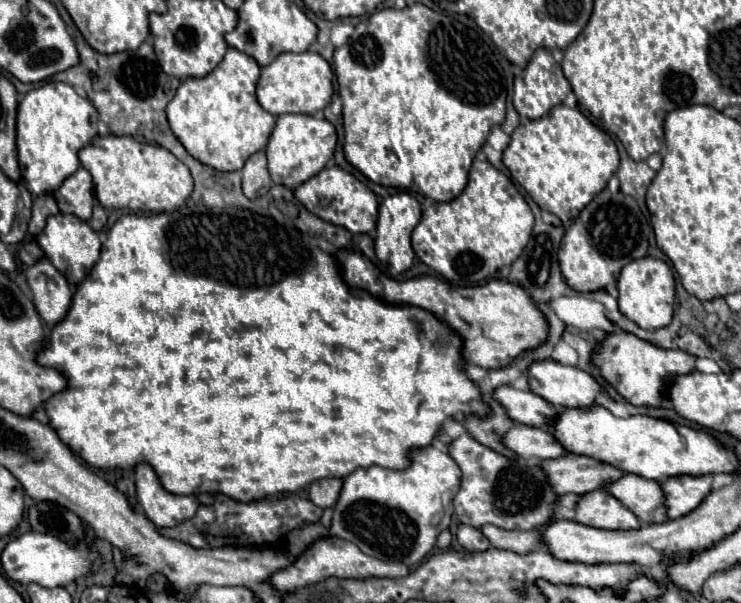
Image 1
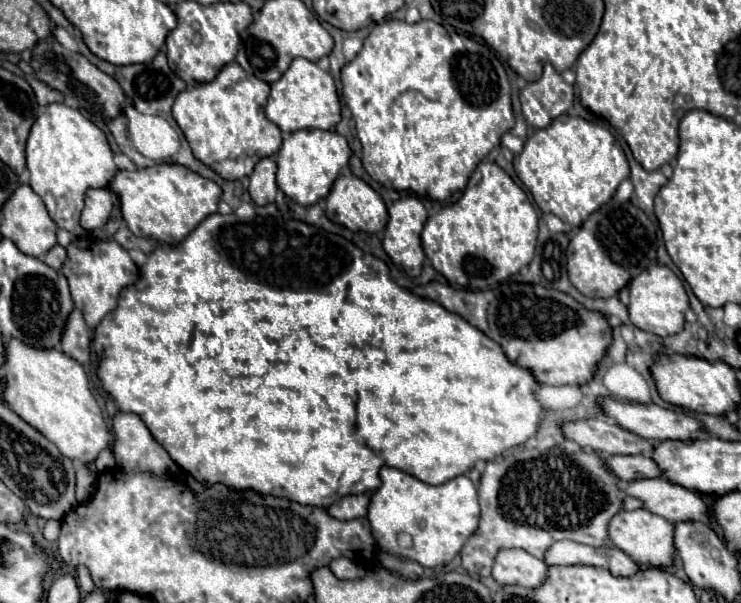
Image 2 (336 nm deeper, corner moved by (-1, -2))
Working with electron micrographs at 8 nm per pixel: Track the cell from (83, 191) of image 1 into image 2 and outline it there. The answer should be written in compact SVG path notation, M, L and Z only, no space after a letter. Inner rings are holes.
M90 189L86 193L86 207L80 217L82 227L88 231L104 227L110 217L112 207L114 203L112 203L112 195L108 189Z

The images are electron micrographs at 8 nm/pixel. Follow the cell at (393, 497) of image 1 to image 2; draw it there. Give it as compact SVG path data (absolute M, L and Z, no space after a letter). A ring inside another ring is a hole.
M382 467L380 477L382 487L374 491L368 507L368 521L380 553L392 553L434 569L452 561L478 529L478 493L466 475L438 487L392 467Z

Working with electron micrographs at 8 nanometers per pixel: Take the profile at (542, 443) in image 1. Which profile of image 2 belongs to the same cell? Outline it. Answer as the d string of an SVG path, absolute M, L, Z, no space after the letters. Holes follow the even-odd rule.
M612 455L612 457L606 457L606 463L622 479L622 483L628 483L634 479L662 477L662 469L648 455Z

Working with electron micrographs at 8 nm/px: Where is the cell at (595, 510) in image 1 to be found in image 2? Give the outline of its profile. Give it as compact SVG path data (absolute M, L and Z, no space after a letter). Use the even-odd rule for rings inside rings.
M636 509L636 511L620 511L610 521L610 539L612 543L622 549L626 555L630 555L636 563L652 565L658 569L668 569L674 563L674 523L650 513L648 509Z

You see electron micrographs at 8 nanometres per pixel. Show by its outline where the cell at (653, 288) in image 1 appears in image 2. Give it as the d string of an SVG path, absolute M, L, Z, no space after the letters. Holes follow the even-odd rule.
M658 263L650 265L648 269L644 269L638 277L630 281L628 289L630 289L630 305L628 305L630 321L638 329L660 335L660 337L668 337L684 329L684 313L688 311L690 305L688 305L684 283L672 269Z

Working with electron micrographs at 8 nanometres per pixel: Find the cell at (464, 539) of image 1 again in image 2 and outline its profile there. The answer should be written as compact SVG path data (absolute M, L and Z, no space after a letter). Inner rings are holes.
M504 549L496 555L492 577L500 585L520 585L520 587L542 587L544 579L548 575L548 565L534 557L528 555L526 551L520 549Z

